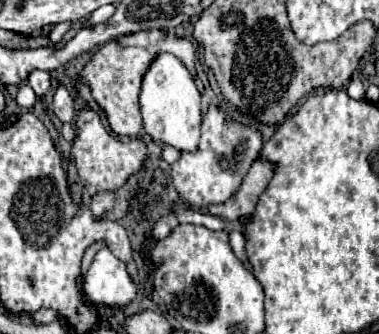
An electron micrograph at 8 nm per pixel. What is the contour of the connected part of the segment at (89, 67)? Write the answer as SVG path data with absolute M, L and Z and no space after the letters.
M148 30L148 32L126 34L102 44L76 76L76 84L86 84L90 88L92 98L106 114L114 134L130 136L130 138L138 136L142 128L142 118L138 112L138 88L142 82L142 72L146 72L150 60L154 60L158 52L174 52L174 56L178 56L190 68L190 72L196 74L194 70L196 52L188 40L178 38L174 34L166 34L162 30Z

